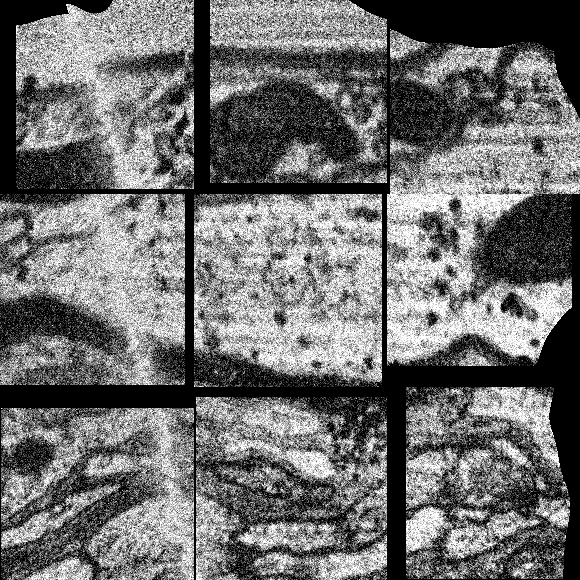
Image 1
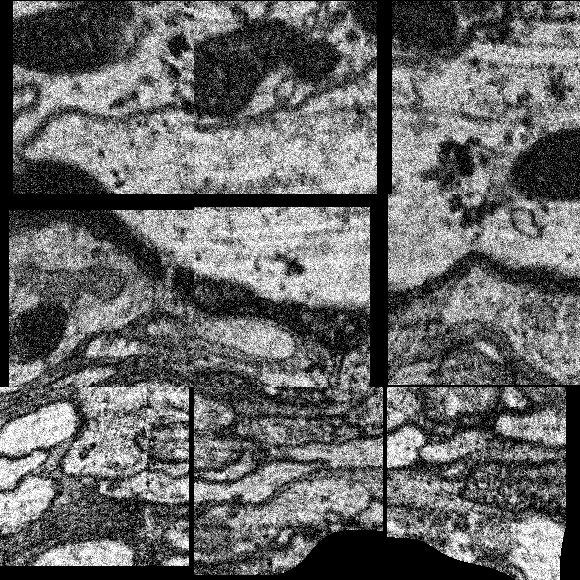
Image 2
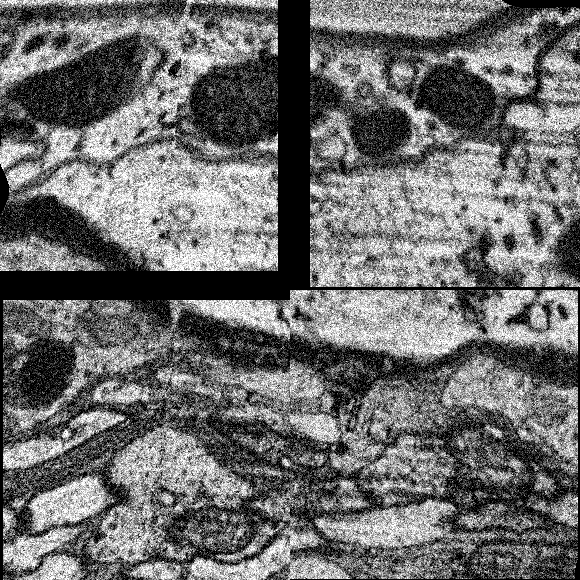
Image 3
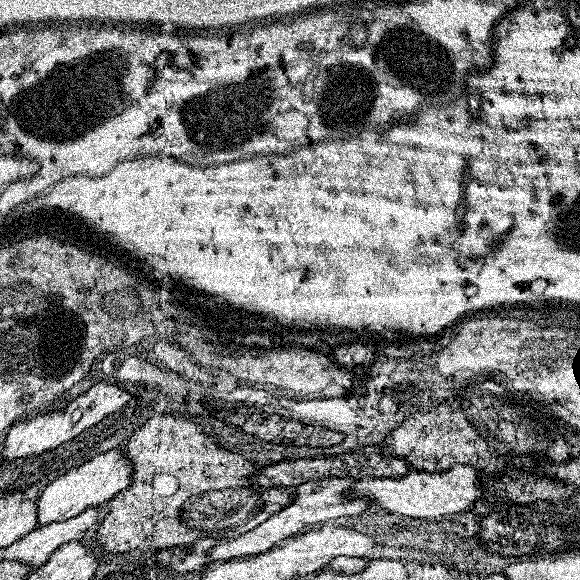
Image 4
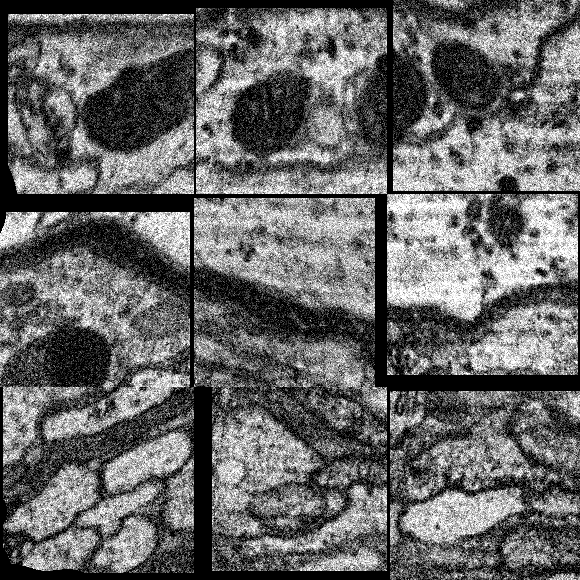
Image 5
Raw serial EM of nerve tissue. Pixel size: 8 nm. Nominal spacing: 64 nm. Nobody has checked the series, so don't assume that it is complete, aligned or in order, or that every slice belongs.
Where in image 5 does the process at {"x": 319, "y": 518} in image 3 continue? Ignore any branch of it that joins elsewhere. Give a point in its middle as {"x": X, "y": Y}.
{"x": 450, "y": 516}

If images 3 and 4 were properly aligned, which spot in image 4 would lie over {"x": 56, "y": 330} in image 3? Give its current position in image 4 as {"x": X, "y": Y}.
{"x": 62, "y": 302}

